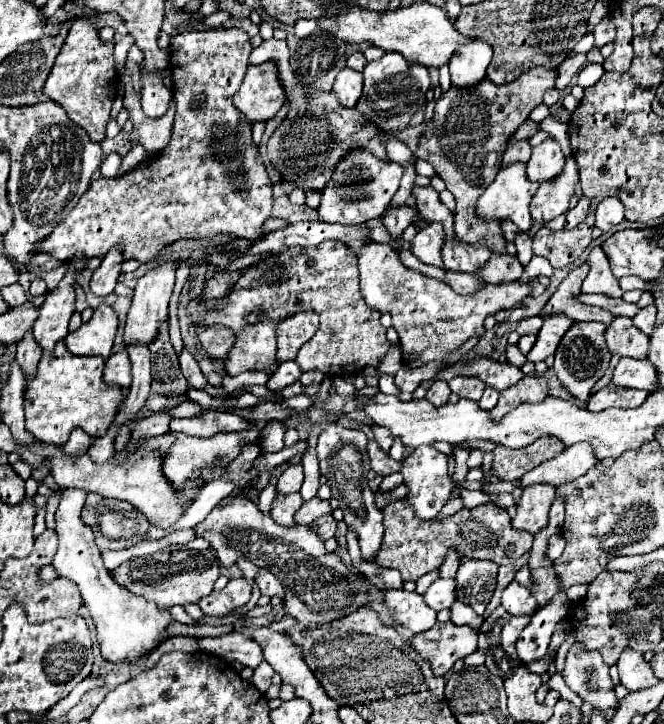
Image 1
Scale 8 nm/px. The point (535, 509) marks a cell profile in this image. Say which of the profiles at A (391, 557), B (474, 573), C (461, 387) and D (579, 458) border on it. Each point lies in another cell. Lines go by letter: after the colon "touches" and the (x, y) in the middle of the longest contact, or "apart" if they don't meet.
A: touches (519, 529)
B: apart
C: apart
D: touches (539, 483)

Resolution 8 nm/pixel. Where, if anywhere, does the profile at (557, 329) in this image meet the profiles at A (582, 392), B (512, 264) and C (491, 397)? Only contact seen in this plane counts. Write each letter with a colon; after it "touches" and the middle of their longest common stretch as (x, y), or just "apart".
A: touches (562, 336)
B: apart
C: apart

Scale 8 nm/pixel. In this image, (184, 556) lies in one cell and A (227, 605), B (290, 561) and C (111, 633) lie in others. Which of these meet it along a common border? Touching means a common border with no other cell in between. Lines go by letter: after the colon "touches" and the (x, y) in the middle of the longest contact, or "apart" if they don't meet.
A: touches (205, 595)
B: touches (217, 554)
C: touches (136, 594)

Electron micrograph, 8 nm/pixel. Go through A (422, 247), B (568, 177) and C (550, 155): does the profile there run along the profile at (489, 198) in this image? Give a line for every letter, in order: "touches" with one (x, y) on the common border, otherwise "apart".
A: apart
B: touches (530, 202)
C: touches (528, 176)

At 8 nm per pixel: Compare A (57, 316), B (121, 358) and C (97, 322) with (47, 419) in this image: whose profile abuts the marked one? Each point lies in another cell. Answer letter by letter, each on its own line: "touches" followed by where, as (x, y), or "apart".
A: touches (53, 347)
B: touches (110, 382)
C: touches (81, 355)

